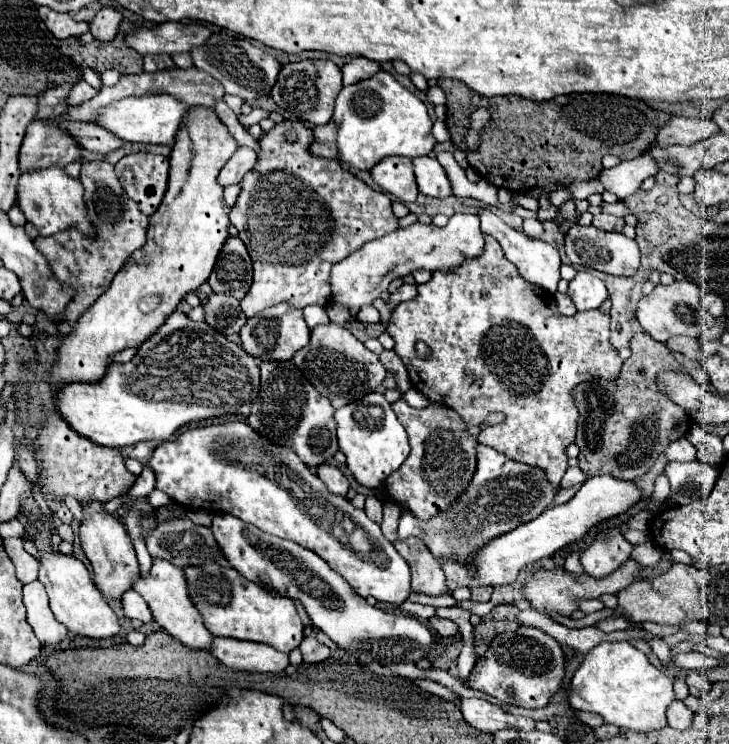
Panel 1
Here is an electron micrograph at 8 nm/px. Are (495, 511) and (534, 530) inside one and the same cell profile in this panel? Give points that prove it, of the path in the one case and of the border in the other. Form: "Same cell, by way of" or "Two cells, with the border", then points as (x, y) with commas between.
Two cells, with the border (438, 558), (449, 556), (450, 558), (463, 560), (491, 539), (498, 537), (500, 534), (508, 533), (523, 523), (536, 519), (551, 506)

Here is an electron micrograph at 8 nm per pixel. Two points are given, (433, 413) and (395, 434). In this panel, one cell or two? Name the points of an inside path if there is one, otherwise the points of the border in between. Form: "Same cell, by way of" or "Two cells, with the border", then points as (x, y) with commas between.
Two cells, with the border (383, 485), (385, 479), (403, 465), (410, 453), (407, 432), (399, 419), (397, 419), (391, 404)

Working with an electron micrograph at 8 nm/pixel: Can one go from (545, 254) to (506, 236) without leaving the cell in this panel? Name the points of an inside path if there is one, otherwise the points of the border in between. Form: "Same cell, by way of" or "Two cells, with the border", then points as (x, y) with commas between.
Same cell, by way of (526, 247)

